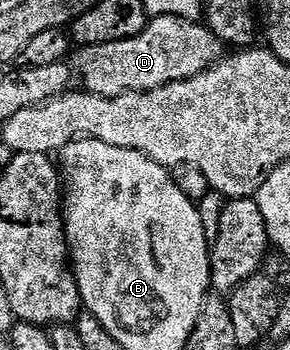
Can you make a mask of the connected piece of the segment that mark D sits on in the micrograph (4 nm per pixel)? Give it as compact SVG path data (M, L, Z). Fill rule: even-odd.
M155 16L150 19L149 25L142 30L141 35L135 38L82 47L81 72L85 75L84 87L94 96L122 96L124 92L150 92L164 84L199 75L222 59L221 48L223 49L223 41L204 23L185 20L181 16Z

